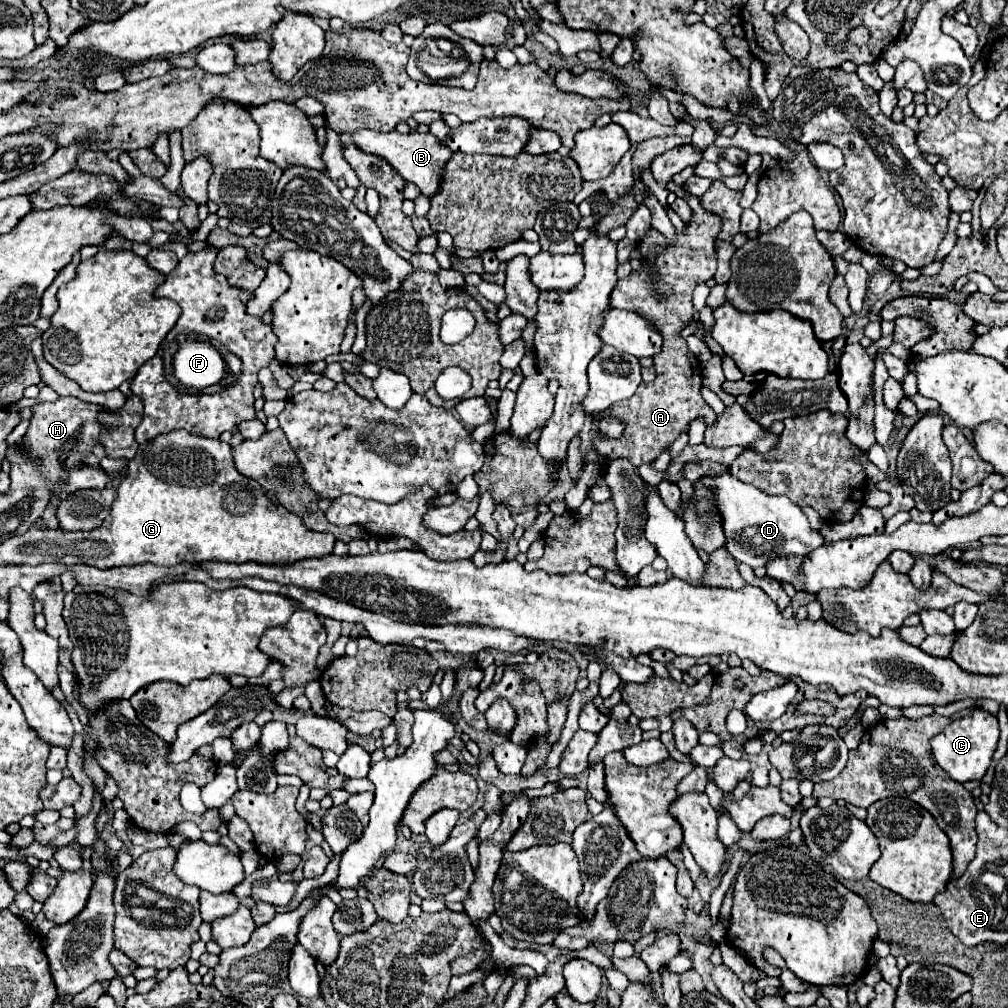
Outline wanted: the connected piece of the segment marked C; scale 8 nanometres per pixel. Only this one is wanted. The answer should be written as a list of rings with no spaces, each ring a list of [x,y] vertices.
[[[973,709],[971,715],[953,721],[939,735],[931,739],[931,753],[937,765],[943,771],[947,771],[953,781],[959,781],[959,783],[981,781],[981,777],[987,773],[991,765],[991,757],[997,749],[997,741],[999,741],[997,717],[993,717],[983,709]]]

